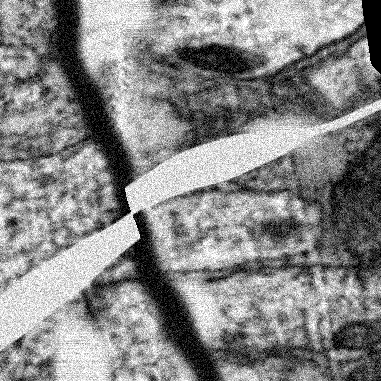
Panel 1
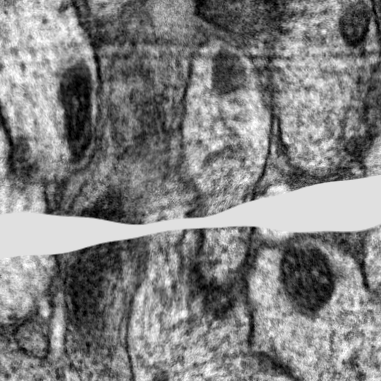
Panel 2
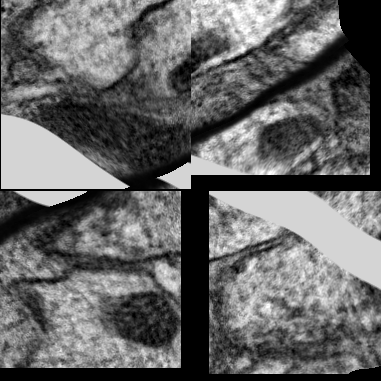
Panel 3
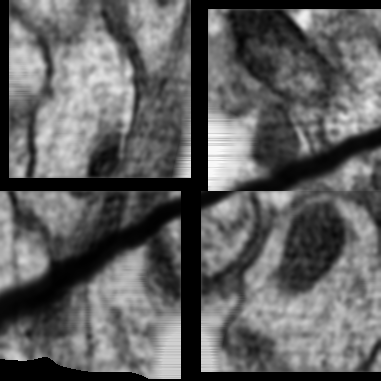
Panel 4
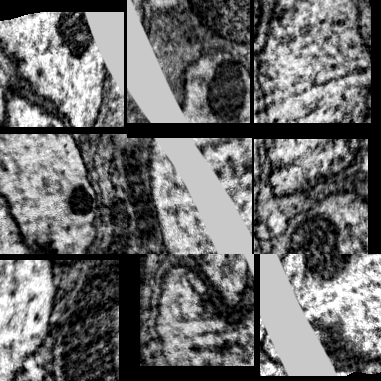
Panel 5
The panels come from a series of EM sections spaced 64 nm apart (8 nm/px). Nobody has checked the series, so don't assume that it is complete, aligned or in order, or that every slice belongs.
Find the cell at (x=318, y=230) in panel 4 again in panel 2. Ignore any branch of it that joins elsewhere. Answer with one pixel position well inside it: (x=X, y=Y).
(x=314, y=318)

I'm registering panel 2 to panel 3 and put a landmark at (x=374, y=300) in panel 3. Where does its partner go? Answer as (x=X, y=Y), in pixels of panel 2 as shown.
(x=362, y=42)

